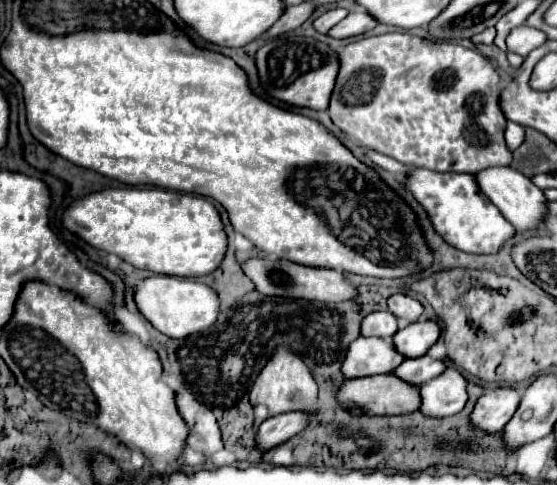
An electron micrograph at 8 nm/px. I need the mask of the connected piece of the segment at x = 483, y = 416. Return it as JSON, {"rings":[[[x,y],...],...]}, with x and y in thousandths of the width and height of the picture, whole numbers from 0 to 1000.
{"rings":[[[882,798],[860,819],[846,852],[846,868],[867,889],[882,889],[882,893],[899,889],[928,847],[932,827],[935,827],[935,814],[928,802]]]}

